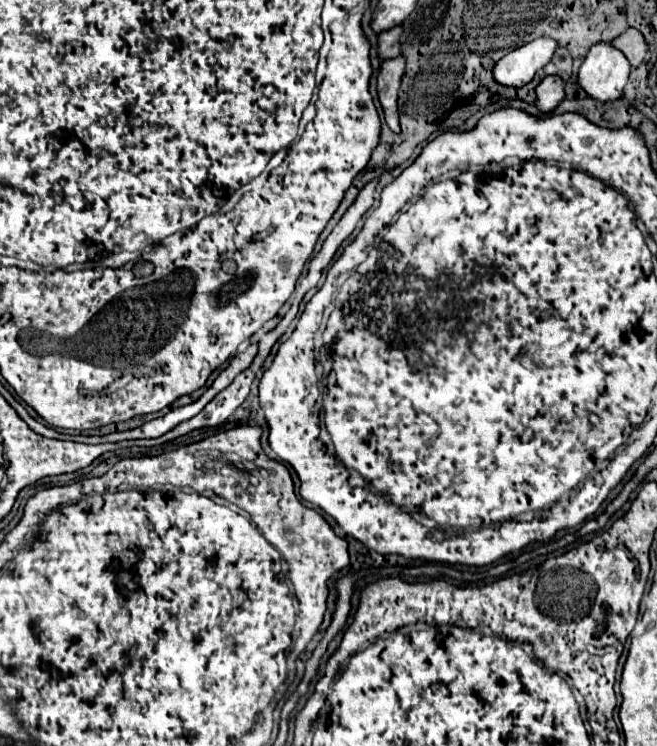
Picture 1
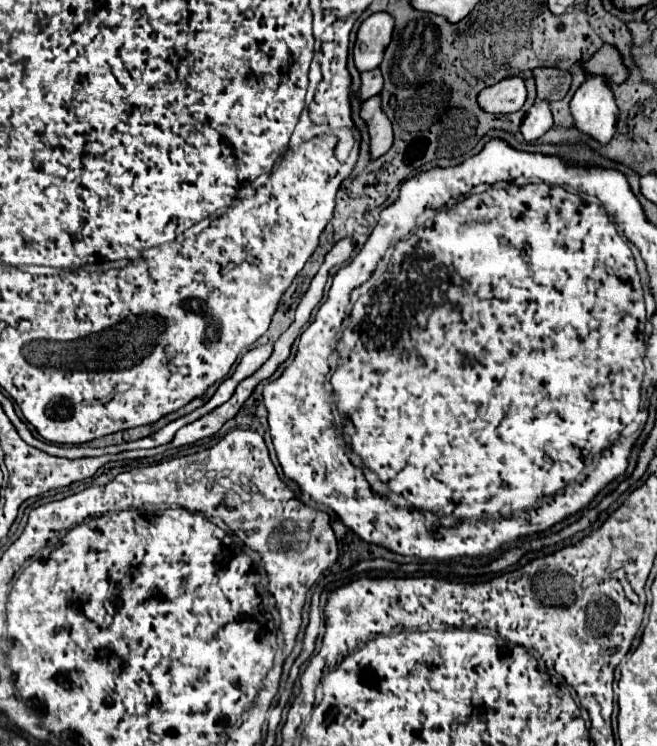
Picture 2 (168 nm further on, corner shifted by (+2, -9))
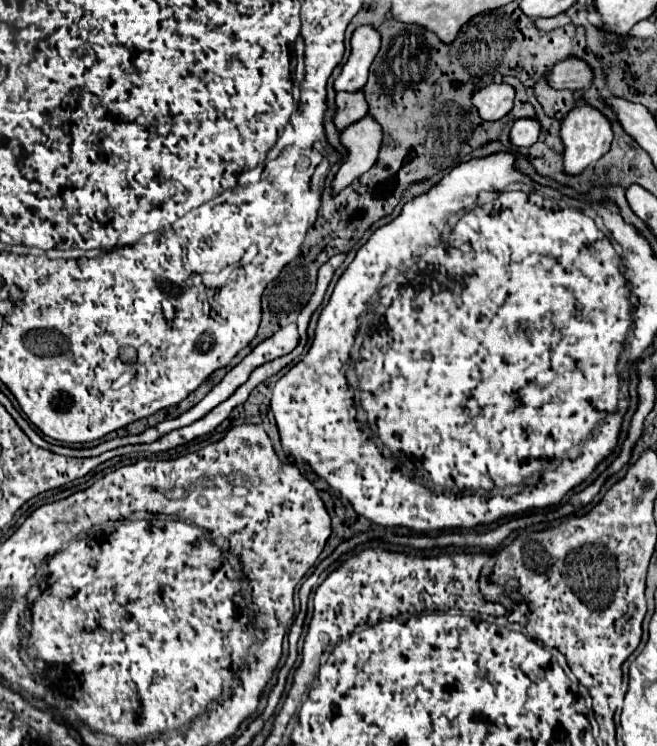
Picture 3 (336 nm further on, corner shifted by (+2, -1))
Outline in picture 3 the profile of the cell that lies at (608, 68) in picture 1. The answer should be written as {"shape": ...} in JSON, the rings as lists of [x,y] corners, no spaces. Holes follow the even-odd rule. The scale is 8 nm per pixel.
{"shape":[[[579,104],[563,118],[561,138],[563,138],[563,156],[565,156],[563,168],[569,174],[579,174],[609,150],[609,144],[613,140],[613,130],[609,118],[603,112],[599,112],[591,104]]]}

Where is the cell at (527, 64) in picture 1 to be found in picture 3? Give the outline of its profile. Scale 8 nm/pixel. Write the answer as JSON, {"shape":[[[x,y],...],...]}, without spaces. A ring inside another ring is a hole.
{"shape":[[[489,84],[473,94],[473,104],[485,120],[503,118],[515,102],[515,88],[511,84]]]}

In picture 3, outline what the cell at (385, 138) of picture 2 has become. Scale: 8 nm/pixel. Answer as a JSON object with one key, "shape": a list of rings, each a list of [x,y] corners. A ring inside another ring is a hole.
{"shape":[[[365,114],[361,120],[349,124],[343,130],[341,142],[349,150],[349,158],[335,174],[333,194],[341,192],[345,186],[349,186],[355,178],[365,174],[377,162],[383,142],[381,124],[371,114]]]}

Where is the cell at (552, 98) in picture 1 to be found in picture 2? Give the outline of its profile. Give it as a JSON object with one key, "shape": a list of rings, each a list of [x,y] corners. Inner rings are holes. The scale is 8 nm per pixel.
{"shape":[[[537,102],[525,116],[523,124],[521,124],[521,136],[525,138],[525,142],[533,142],[537,138],[541,138],[549,128],[553,126],[553,118],[551,118],[551,110],[549,104]]]}

